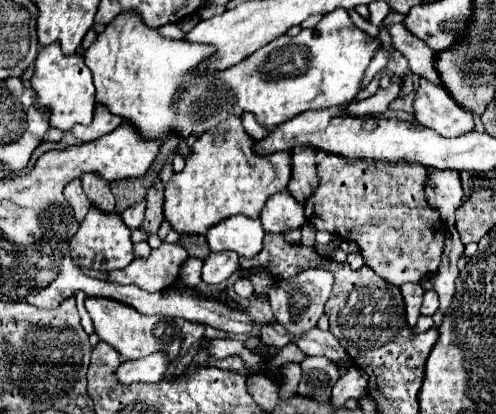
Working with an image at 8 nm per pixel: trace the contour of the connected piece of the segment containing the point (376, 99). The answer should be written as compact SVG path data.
M392 77L390 81L390 87L384 91L382 87L368 99L360 101L360 103L350 103L346 105L348 113L356 113L356 115L366 115L366 113L382 113L384 111L384 103L392 103L398 95L398 89L400 89L400 77Z

